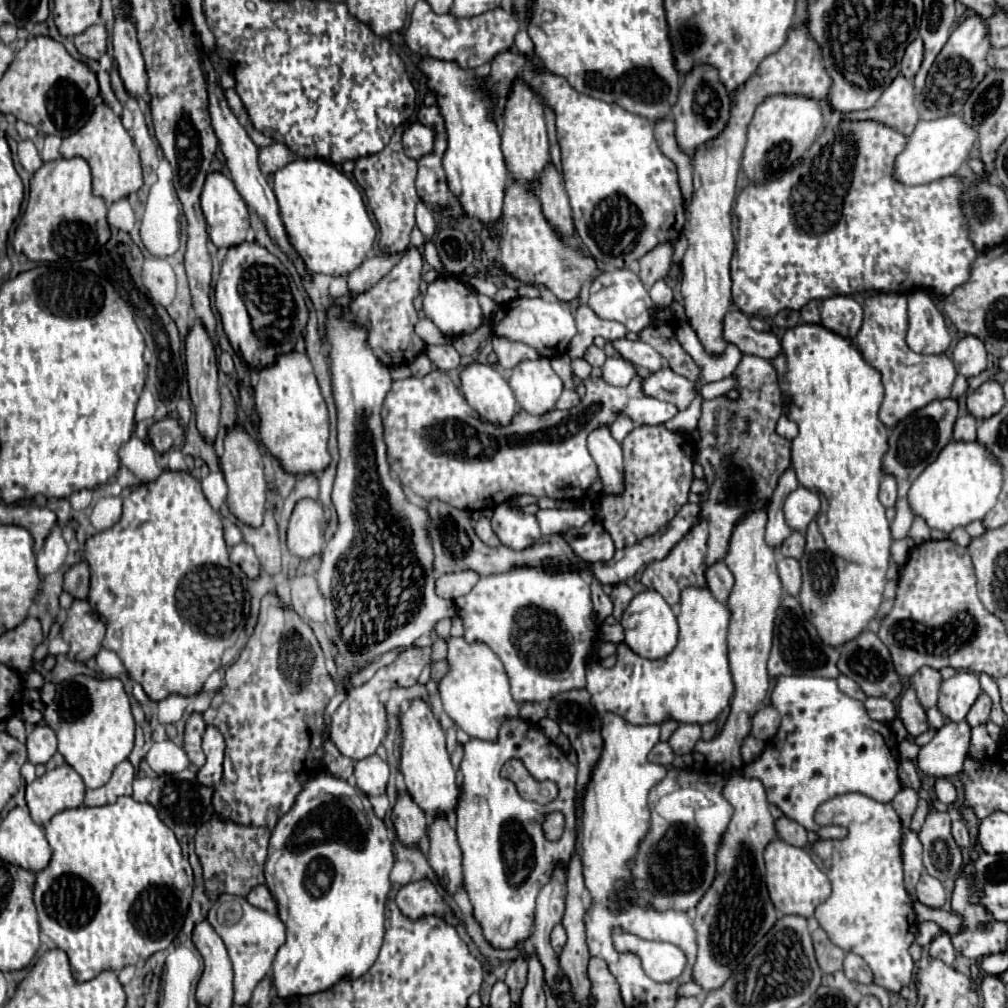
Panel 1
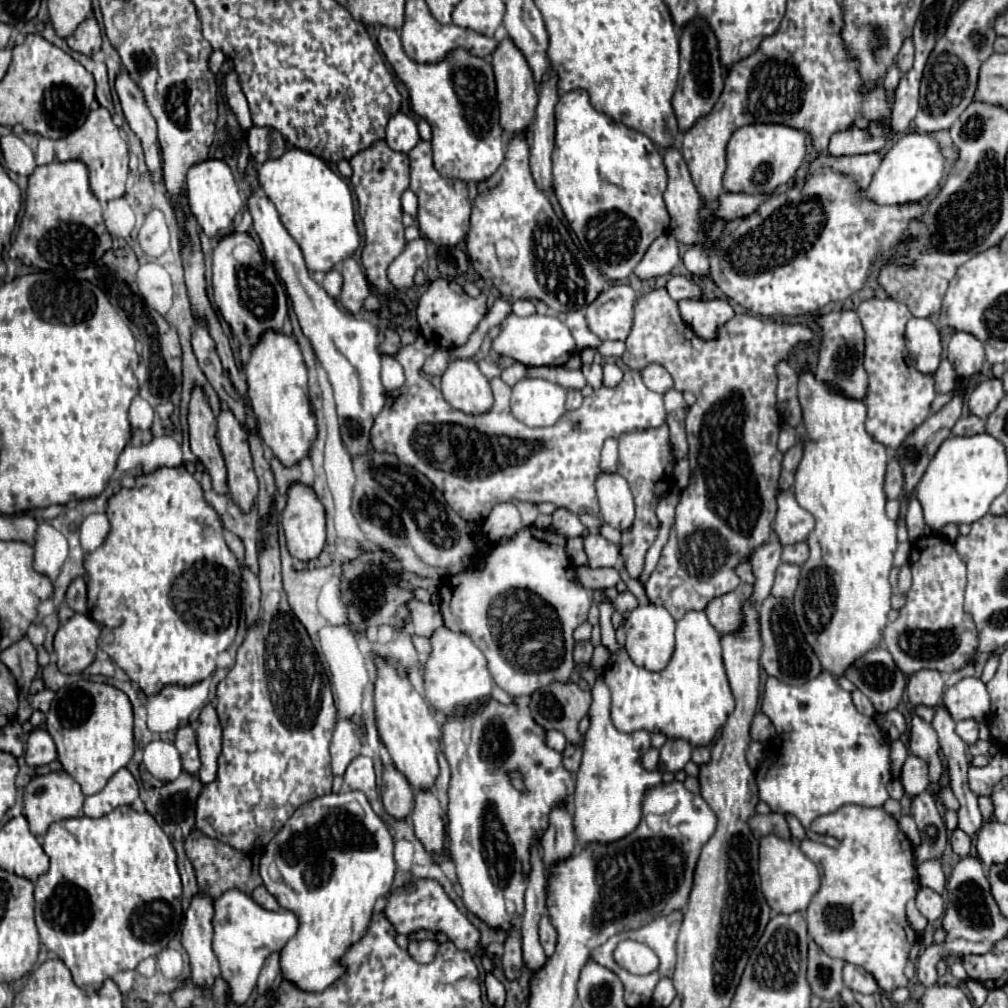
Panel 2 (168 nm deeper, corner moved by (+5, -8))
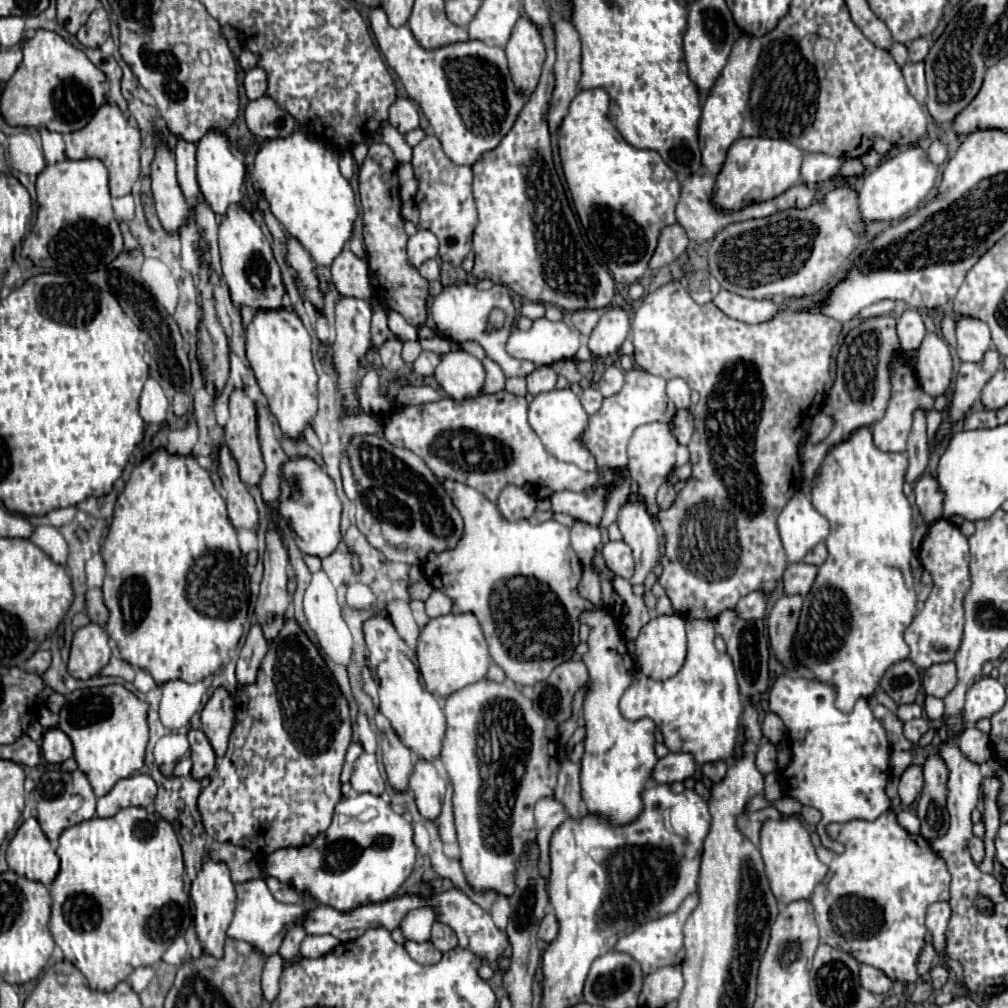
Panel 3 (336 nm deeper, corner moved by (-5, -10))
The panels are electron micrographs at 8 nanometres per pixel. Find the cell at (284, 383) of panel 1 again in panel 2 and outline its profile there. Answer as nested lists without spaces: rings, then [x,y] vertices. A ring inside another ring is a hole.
[[[266,333],[266,337],[252,347],[244,373],[248,377],[248,399],[258,419],[262,441],[286,467],[298,463],[308,455],[316,439],[316,419],[308,399],[306,365],[296,339],[286,333]]]

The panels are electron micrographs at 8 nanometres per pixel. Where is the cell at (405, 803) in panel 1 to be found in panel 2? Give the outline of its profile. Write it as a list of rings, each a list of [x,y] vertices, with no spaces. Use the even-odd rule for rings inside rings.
[[[394,765],[382,769],[382,801],[384,809],[398,819],[408,817],[414,807],[414,789]]]

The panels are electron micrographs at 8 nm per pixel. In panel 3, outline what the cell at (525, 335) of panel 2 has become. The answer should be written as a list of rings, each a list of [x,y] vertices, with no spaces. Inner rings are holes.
[[[534,319],[528,331],[512,331],[506,351],[516,359],[528,359],[536,367],[572,359],[580,347],[580,335],[564,321]]]

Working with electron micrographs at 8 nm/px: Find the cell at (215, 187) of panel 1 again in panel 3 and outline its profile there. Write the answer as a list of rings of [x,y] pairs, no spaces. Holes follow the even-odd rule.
[[[208,133],[200,143],[196,143],[196,159],[198,159],[198,185],[204,201],[210,205],[210,209],[224,217],[230,205],[242,205],[242,199],[246,197],[244,189],[244,157],[228,143],[224,133]]]

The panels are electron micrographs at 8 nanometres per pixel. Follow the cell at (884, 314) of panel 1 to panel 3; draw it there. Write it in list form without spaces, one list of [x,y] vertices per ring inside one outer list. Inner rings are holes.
[[[900,353],[894,355],[892,359],[892,365],[890,365],[890,383],[892,383],[892,397],[888,401],[888,407],[886,407],[886,413],[880,421],[876,421],[872,425],[872,435],[874,435],[874,445],[882,451],[904,451],[906,447],[906,437],[910,433],[910,427],[912,427],[912,421],[914,421],[914,411],[930,411],[934,407],[934,397],[928,395],[918,377],[916,377],[916,371],[914,367],[910,367],[906,363],[906,357],[902,357]]]

